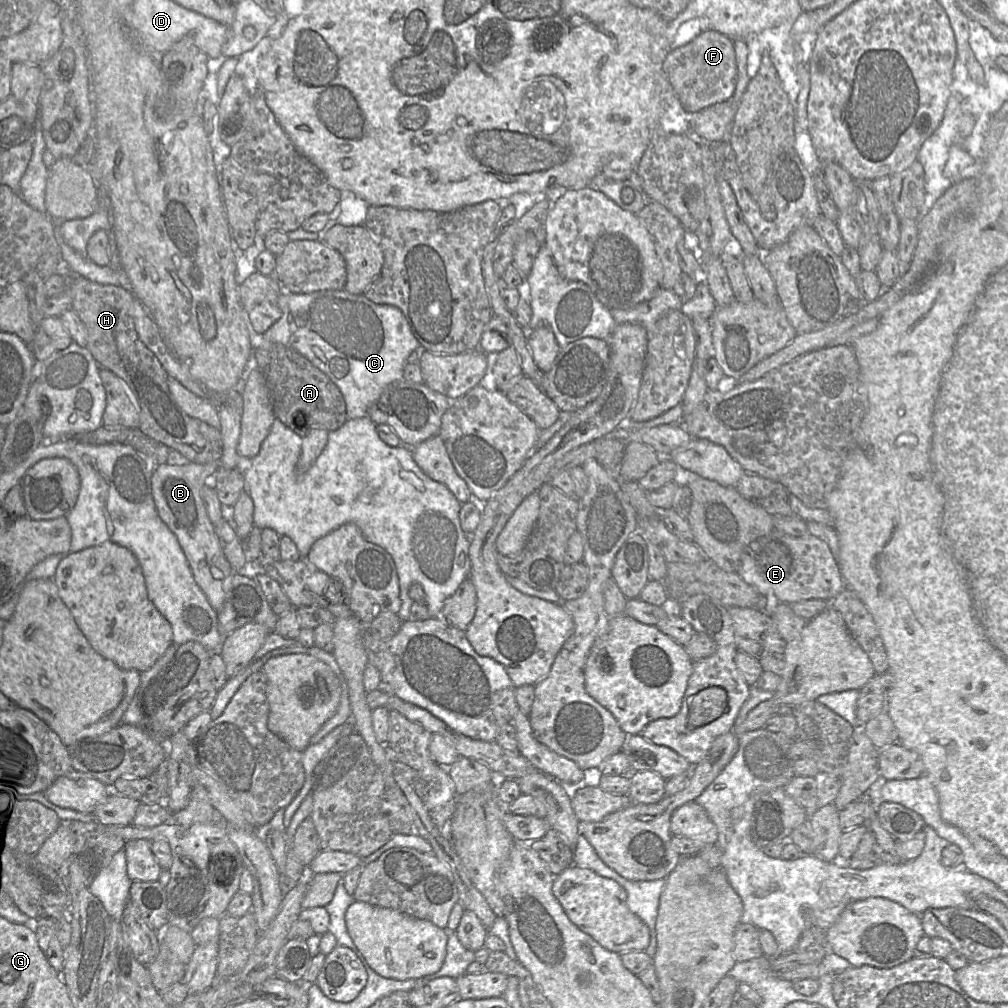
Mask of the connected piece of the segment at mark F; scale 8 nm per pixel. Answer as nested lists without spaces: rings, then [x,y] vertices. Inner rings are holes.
[[[708,29],[688,44],[671,51],[662,66],[683,108],[697,112],[728,100],[735,92],[737,64],[733,39]]]

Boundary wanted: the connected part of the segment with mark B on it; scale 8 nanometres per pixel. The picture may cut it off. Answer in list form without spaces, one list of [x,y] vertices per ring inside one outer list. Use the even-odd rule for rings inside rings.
[[[220,462],[159,464],[154,467],[151,477],[158,515],[177,537],[195,582],[215,611],[221,610],[224,604],[224,580],[235,574],[222,551],[215,525],[210,521],[201,497],[202,488],[211,483],[219,468]]]

